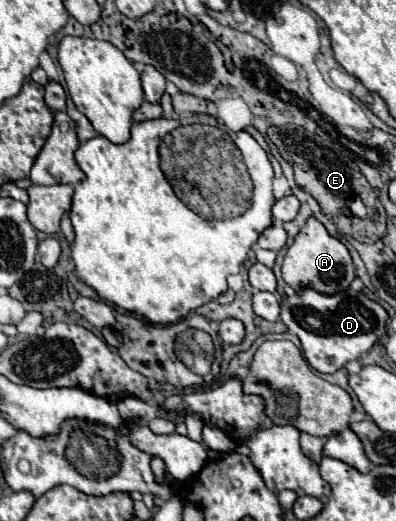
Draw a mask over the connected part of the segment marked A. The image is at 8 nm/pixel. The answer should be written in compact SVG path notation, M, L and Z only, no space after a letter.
M309 218L285 254L283 278L295 290L299 290L301 284L307 284L323 294L335 294L349 288L351 280L355 278L355 266L345 244L333 238L317 218Z

